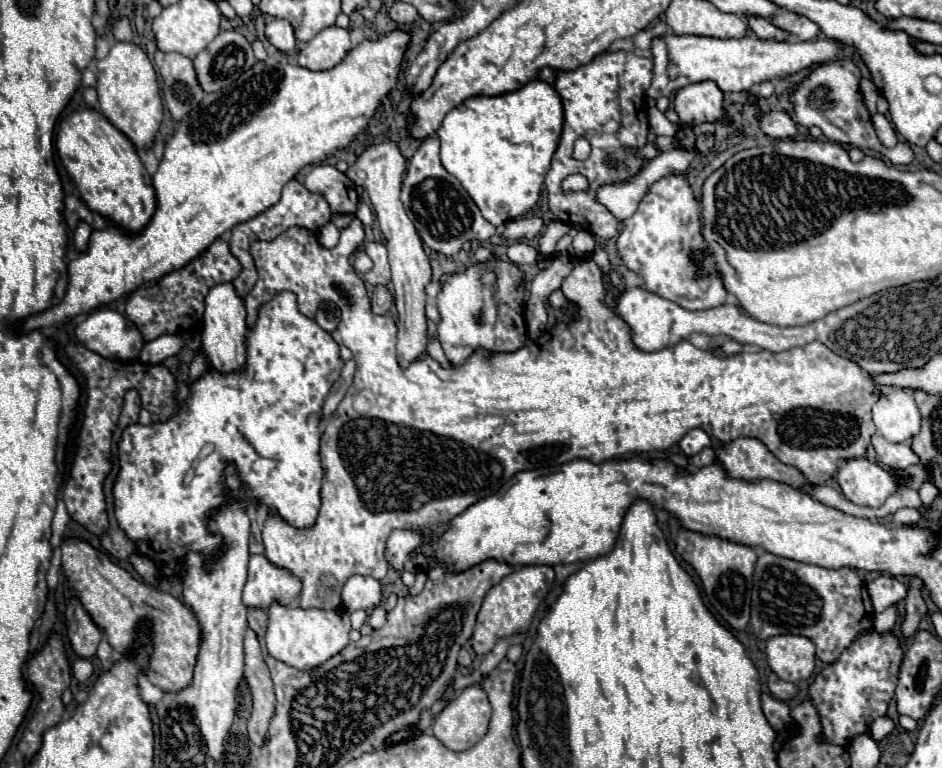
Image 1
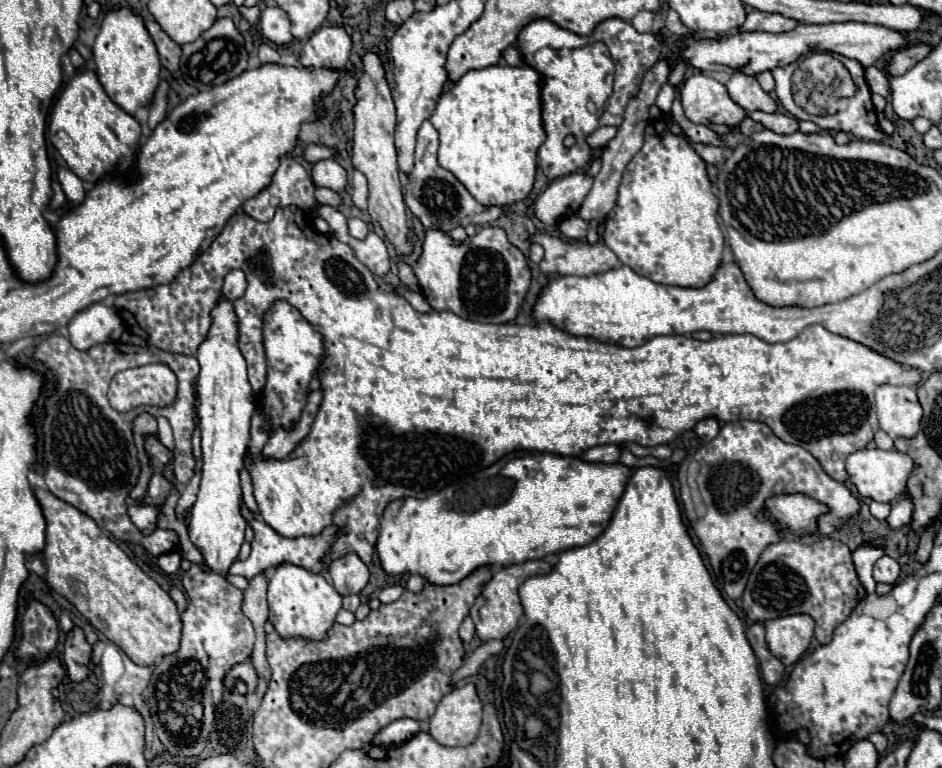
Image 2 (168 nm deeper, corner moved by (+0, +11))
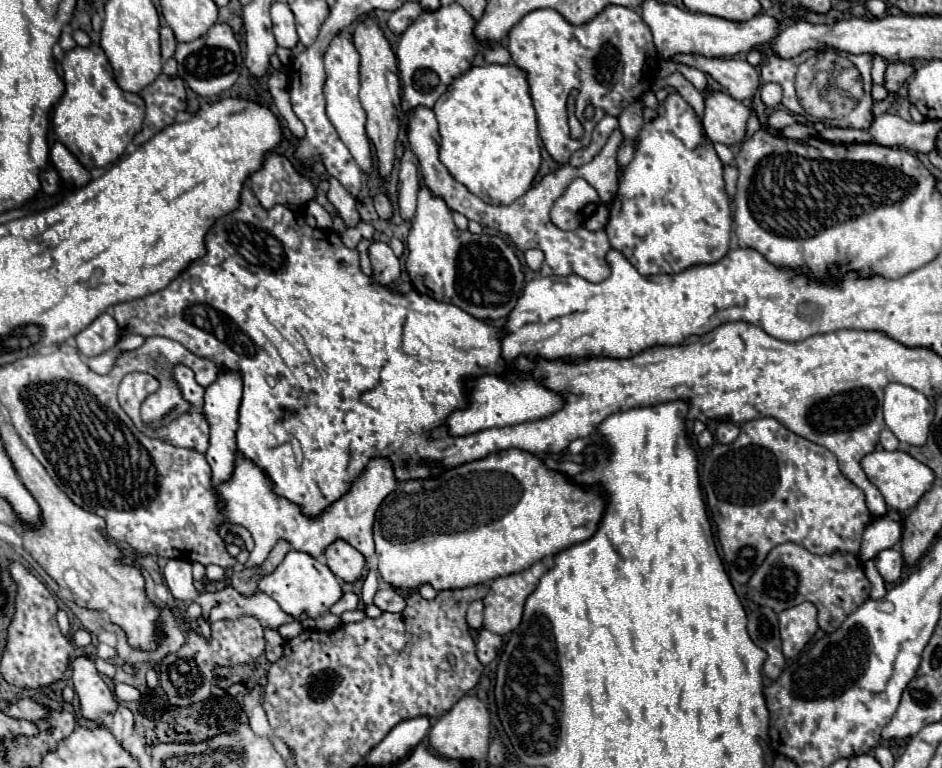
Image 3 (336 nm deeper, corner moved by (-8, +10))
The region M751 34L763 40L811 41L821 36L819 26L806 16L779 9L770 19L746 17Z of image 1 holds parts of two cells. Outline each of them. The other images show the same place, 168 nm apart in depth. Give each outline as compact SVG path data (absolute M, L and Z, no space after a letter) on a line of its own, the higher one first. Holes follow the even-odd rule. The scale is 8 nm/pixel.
M779 9L777 13L770 18L771 24L778 30L783 30L790 34L789 40L811 41L821 36L819 26L806 16Z
M746 17L745 19L748 22L749 32L763 40L789 40L790 34L783 32L783 30L778 30L768 18Z

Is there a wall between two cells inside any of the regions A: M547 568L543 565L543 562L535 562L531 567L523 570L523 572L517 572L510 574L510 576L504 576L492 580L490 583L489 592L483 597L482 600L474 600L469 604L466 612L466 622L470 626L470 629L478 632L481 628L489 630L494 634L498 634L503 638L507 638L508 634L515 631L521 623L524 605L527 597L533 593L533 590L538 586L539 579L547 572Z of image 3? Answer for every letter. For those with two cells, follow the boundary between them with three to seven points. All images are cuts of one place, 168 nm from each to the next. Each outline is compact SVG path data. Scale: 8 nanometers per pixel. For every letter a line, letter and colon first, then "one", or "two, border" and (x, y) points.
A: two, border (482, 600), (483, 614), (482, 627)

